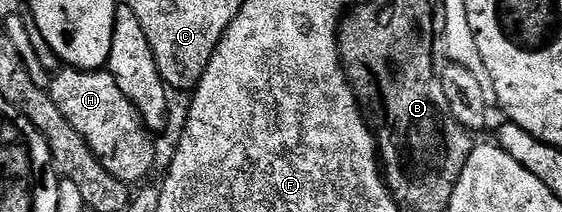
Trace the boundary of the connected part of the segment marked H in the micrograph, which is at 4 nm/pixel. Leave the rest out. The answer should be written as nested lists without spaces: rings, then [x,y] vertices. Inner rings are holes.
[[[64,67],[50,77],[49,93],[57,112],[77,130],[96,159],[122,184],[138,185],[151,172],[155,164],[155,144],[139,111],[121,94],[121,86],[106,70],[84,72],[78,68]]]

